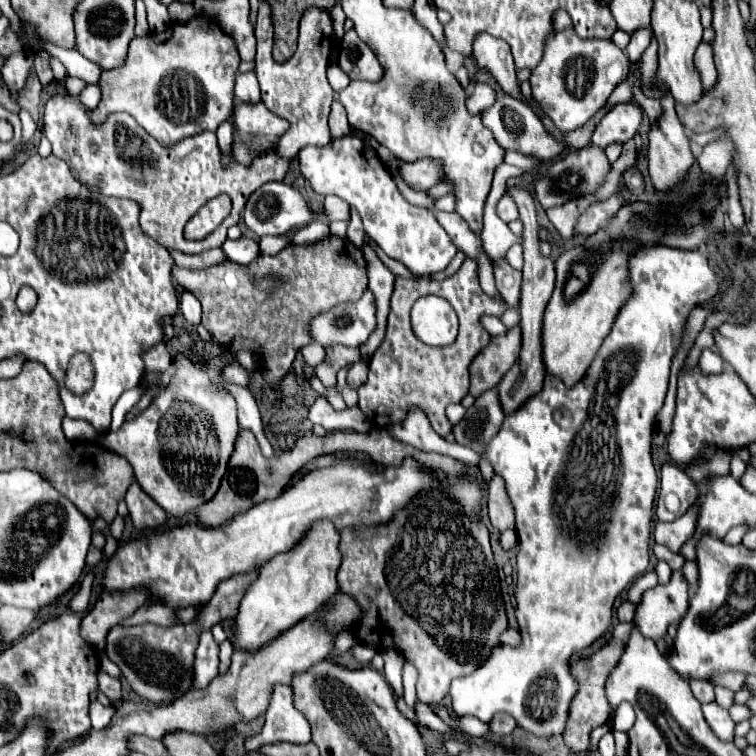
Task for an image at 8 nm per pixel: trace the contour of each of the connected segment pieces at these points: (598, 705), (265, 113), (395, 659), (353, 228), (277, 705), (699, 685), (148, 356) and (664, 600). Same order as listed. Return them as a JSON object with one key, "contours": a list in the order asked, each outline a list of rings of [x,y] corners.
{"contours":[[[[620,622],[614,628],[612,638],[608,640],[608,644],[600,652],[586,656],[586,658],[580,658],[580,660],[574,660],[570,664],[570,674],[578,680],[578,692],[576,692],[574,700],[570,702],[570,712],[568,712],[568,720],[566,720],[566,728],[562,732],[562,738],[564,738],[564,744],[576,754],[586,752],[588,736],[590,736],[590,730],[594,726],[602,726],[602,724],[608,724],[612,720],[612,708],[610,708],[610,702],[606,700],[606,678],[614,670],[614,666],[618,664],[618,660],[626,648],[626,640],[630,638],[630,632],[632,632],[632,622]]],[[[262,102],[234,106],[234,156],[238,162],[248,164],[258,152],[272,148],[280,134],[286,132],[288,122],[272,114]]],[[[386,650],[382,656],[384,656],[384,676],[386,676],[390,688],[394,690],[394,694],[398,698],[402,698],[404,696],[404,686],[402,686],[404,660],[396,650]]],[[[351,208],[350,216],[351,219],[347,229],[347,239],[356,247],[361,247],[365,233],[360,215],[355,208]]],[[[276,686],[270,706],[266,710],[266,724],[260,734],[246,740],[248,750],[258,750],[262,744],[310,742],[310,722],[294,708],[294,694],[290,686]]],[[[690,680],[690,688],[694,692],[694,696],[700,702],[712,702],[714,700],[714,686],[706,680]]],[[[164,342],[158,344],[158,352],[144,352],[142,354],[142,360],[144,360],[144,366],[146,366],[146,372],[162,372],[170,366],[172,362],[172,356],[168,352],[168,346]]],[[[674,570],[668,584],[658,584],[642,594],[642,600],[636,606],[634,622],[642,636],[660,640],[670,624],[680,624],[680,618],[686,616],[688,606],[690,598],[686,592],[686,578],[680,570]]]]}

